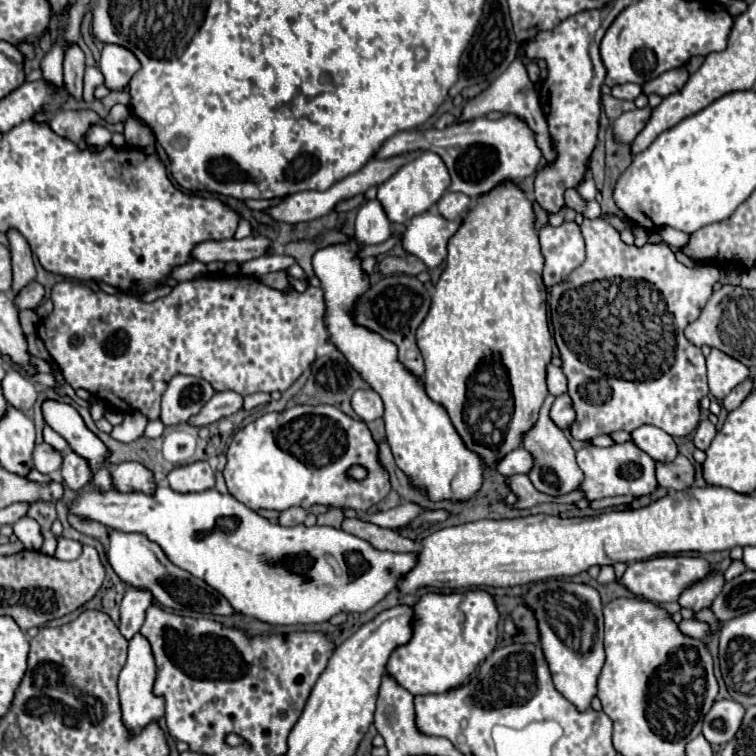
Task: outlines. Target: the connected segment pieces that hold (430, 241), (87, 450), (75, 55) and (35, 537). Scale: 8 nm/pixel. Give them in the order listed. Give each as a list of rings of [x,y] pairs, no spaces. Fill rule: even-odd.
[[[424,212],[410,220],[402,234],[406,252],[418,256],[430,270],[446,260],[446,244],[458,232],[460,220],[446,220],[438,212]]]
[[[46,400],[42,410],[44,410],[46,424],[52,430],[56,430],[62,438],[66,438],[70,448],[76,454],[80,454],[82,458],[88,460],[88,464],[94,472],[92,478],[94,478],[96,486],[100,490],[112,490],[112,482],[108,482],[110,470],[104,466],[104,462],[100,462],[100,458],[104,458],[104,454],[108,454],[108,450],[104,450],[104,444],[100,442],[100,438],[84,426],[84,420],[76,412],[76,408],[72,408],[70,404],[64,404],[64,402]]]
[[[78,46],[68,50],[68,58],[64,58],[64,90],[82,100],[82,74],[84,74],[84,52]]]
[[[22,516],[18,522],[12,524],[14,534],[24,542],[26,550],[40,550],[42,546],[42,534],[40,534],[40,526],[36,520]]]

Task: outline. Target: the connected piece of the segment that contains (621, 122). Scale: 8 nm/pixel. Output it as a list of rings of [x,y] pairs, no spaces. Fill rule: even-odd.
[[[636,108],[630,112],[624,112],[620,118],[614,120],[614,132],[616,132],[616,140],[618,142],[632,142],[642,128],[646,126],[646,122],[650,120],[652,108]]]

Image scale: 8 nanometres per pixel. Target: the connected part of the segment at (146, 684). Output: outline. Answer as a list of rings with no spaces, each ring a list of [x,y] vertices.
[[[136,634],[128,646],[128,660],[124,670],[120,672],[118,690],[120,690],[120,710],[122,710],[122,724],[126,730],[136,736],[140,734],[150,722],[158,722],[164,716],[164,702],[152,694],[152,682],[156,678],[156,664],[152,662],[152,650],[148,640],[142,634]]]

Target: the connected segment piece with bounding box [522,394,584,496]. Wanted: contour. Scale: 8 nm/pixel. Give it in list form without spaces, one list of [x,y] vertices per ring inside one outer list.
[[[549,394],[544,406],[542,406],[542,410],[540,410],[538,424],[528,434],[524,434],[522,448],[526,448],[536,458],[536,466],[528,474],[528,478],[534,484],[534,488],[544,492],[544,494],[548,494],[548,496],[566,496],[566,494],[570,494],[570,492],[580,488],[580,484],[584,480],[584,472],[576,464],[576,450],[572,448],[572,444],[568,442],[564,432],[548,416],[550,406],[552,406],[554,400],[555,397]]]

